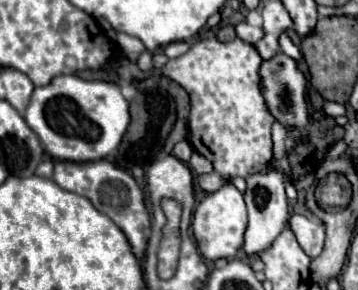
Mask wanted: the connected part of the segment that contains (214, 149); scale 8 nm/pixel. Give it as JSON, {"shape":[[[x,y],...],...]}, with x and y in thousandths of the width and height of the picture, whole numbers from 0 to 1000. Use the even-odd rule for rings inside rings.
{"shape":[[[659,128],[654,141],[631,141],[631,148],[615,148],[609,134],[559,141],[525,183],[492,203],[475,203],[453,231],[453,259],[492,279],[531,328],[536,376],[531,376],[531,424],[525,424],[525,445],[531,445],[525,486],[559,534],[570,534],[598,569],[598,590],[603,590],[603,597],[553,610],[553,631],[575,666],[598,666],[642,610],[659,610],[659,603],[687,610],[693,597],[704,597],[704,583],[726,583],[726,569],[737,569],[737,555],[749,555],[749,541],[760,534],[765,417],[760,403],[749,403],[749,383],[737,376],[737,341],[726,334],[726,307],[715,279],[721,266],[715,238],[726,231],[726,210],[732,197],[721,190],[715,162]]]}

